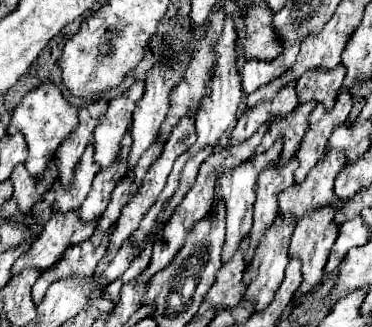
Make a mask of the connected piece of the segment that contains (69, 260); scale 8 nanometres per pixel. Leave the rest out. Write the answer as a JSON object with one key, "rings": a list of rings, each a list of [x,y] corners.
{"rings":[[[106,233],[106,237],[102,237],[98,247],[94,247],[90,239],[74,245],[74,247],[68,247],[62,261],[56,263],[54,267],[46,269],[40,275],[40,279],[34,283],[32,299],[36,303],[40,303],[46,289],[50,287],[50,283],[54,283],[54,279],[62,279],[62,275],[86,275],[86,277],[92,275],[100,257],[104,255],[104,251],[108,247],[108,237],[110,237],[110,233]]]}

